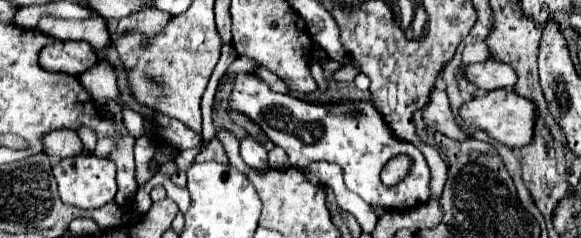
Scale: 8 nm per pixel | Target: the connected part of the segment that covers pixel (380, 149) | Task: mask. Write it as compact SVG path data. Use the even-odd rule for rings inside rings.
M239 73L235 77L235 89L233 89L229 107L233 111L247 113L255 123L259 123L261 129L269 135L269 139L277 147L283 147L287 151L291 167L305 169L313 161L331 161L331 163L337 163L343 169L343 177L345 177L347 189L353 191L353 193L357 193L371 207L385 207L385 211L403 211L403 209L419 207L421 203L425 203L429 199L429 167L427 167L427 161L423 159L423 153L413 143L395 139L395 135L391 135L391 127L387 127L383 115L379 115L379 111L373 107L371 101L309 103L309 101L293 97L291 93L273 93L255 75L251 75L251 73ZM399 153L405 153L405 155L409 155L413 159L413 171L411 171L409 179L403 179L397 187L389 187L387 189L383 183L379 183L379 171L381 171L381 167L391 157L395 157Z

